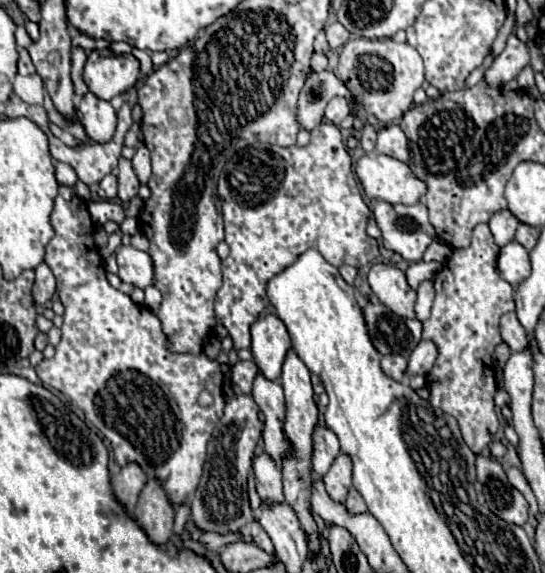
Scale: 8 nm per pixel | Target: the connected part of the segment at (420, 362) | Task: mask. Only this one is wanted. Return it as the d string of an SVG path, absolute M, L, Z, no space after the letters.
M419 342L417 348L409 354L407 358L407 370L405 376L413 376L413 374L427 374L433 368L433 362L437 358L437 346L433 346L433 342Z

